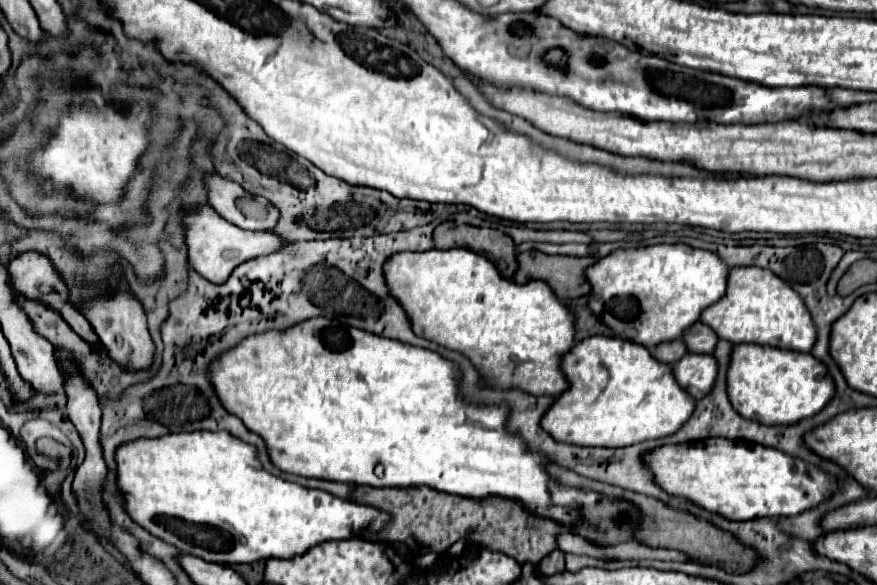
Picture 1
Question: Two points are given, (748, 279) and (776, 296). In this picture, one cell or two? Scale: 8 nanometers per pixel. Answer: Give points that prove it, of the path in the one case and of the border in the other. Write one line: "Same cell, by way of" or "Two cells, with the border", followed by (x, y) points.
Same cell, by way of (764, 290)

